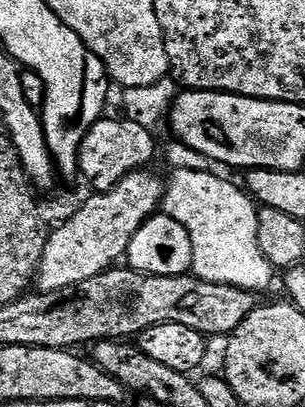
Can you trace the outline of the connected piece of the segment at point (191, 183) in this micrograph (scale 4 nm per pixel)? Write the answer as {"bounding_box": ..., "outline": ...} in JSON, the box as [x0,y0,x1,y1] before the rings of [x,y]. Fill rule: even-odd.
{"bounding_box":[163,142,275,291],"outline":[[[181,142],[171,143],[167,149],[167,161],[173,168],[179,170],[166,180],[163,212],[171,219],[175,219],[175,223],[183,223],[187,227],[187,235],[191,235],[193,240],[192,276],[204,281],[220,281],[240,289],[262,291],[261,289],[267,288],[273,281],[275,270],[272,265],[265,264],[263,251],[257,249],[258,206],[239,186],[241,177],[238,170],[233,169],[230,164],[192,151]]]}

